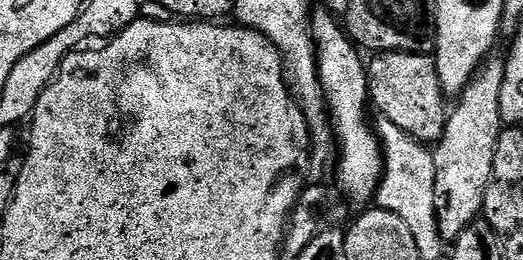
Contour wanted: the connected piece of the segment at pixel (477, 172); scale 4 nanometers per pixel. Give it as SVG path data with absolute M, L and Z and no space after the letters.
M487 56L478 66L474 78L466 85L465 91L457 98L458 106L449 110L444 135L433 146L436 163L436 223L443 242L453 243L473 221L483 216L486 207L486 192L492 179L494 152L504 128L500 115L500 91L504 87L506 62L500 56Z

